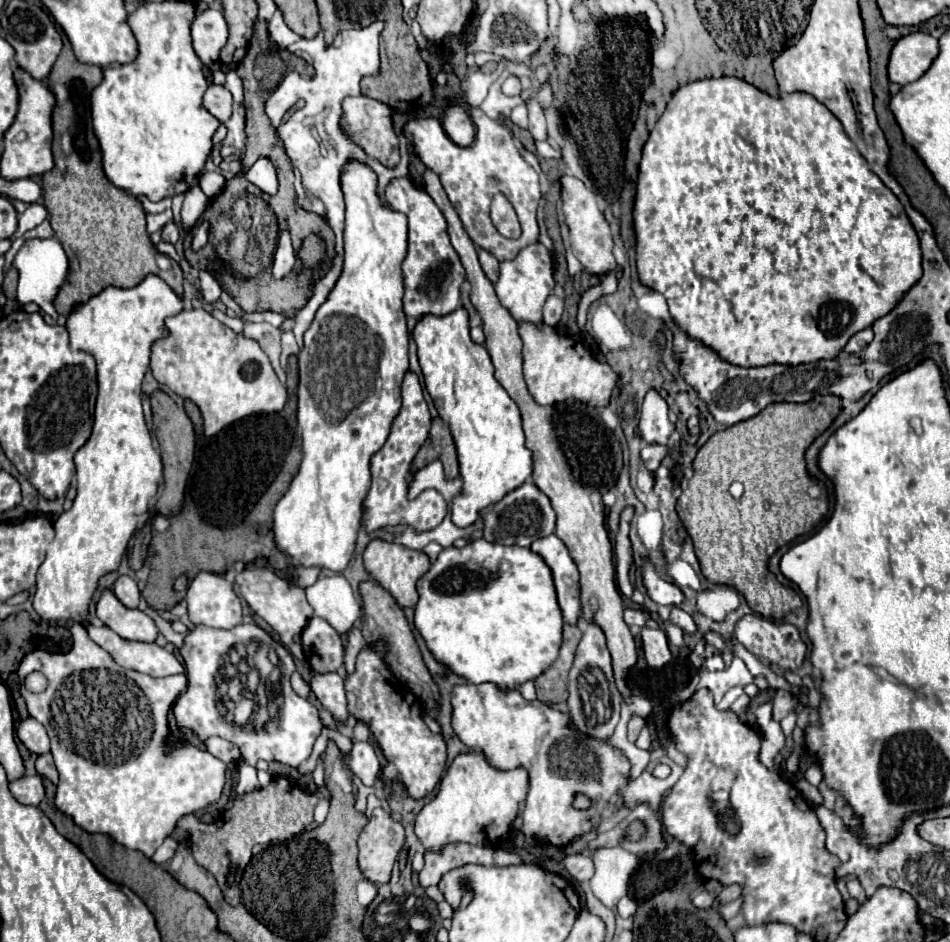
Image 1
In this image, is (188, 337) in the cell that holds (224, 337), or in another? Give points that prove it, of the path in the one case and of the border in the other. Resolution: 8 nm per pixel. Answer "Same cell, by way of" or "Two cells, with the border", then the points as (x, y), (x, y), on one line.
Same cell, by way of (216, 339), (200, 328)

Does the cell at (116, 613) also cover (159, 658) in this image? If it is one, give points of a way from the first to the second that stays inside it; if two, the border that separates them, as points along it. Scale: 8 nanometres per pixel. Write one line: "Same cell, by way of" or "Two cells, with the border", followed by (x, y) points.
Two cells, with the border (105, 625), (108, 626), (108, 628), (111, 628), (114, 632), (116, 632), (118, 636), (121, 636), (126, 640), (140, 642), (156, 641)

